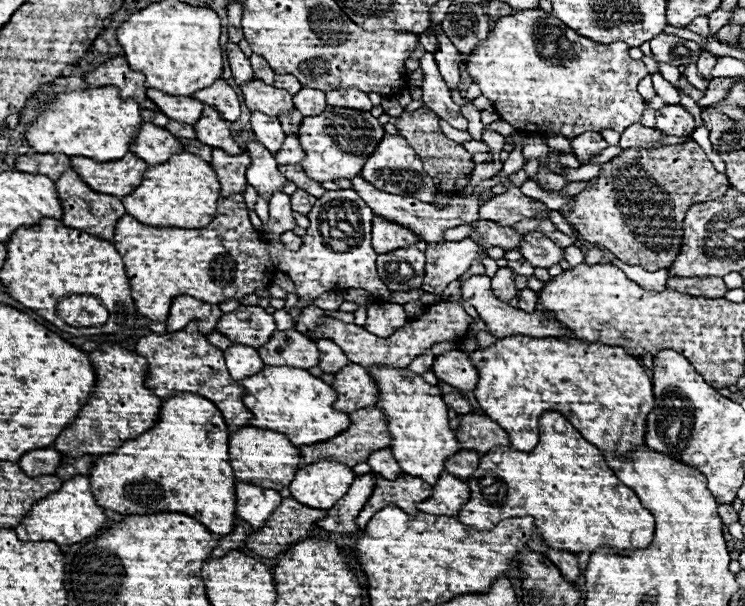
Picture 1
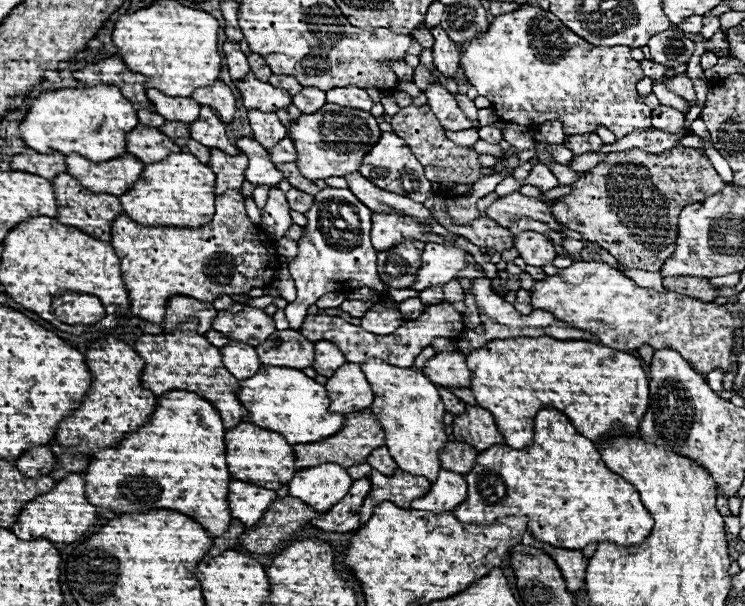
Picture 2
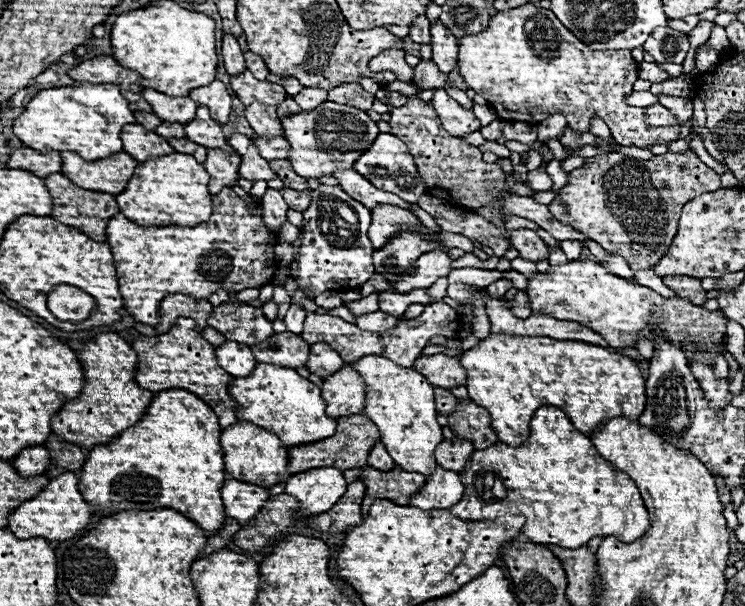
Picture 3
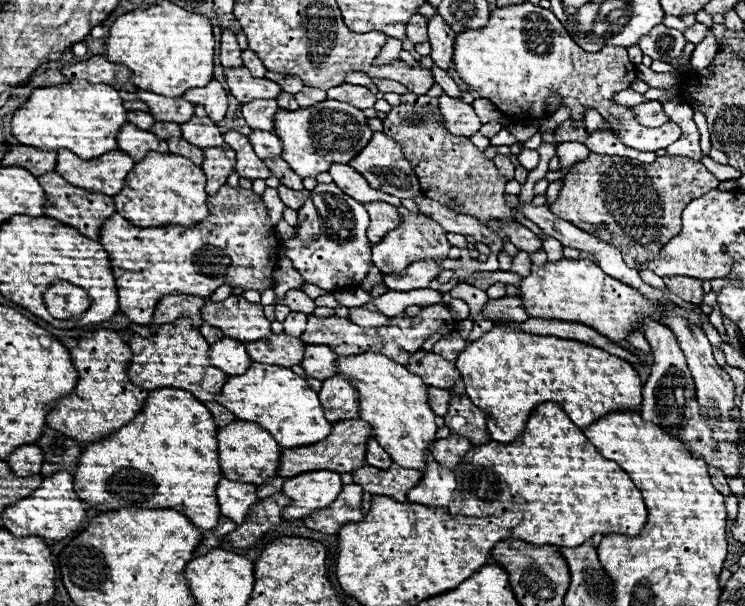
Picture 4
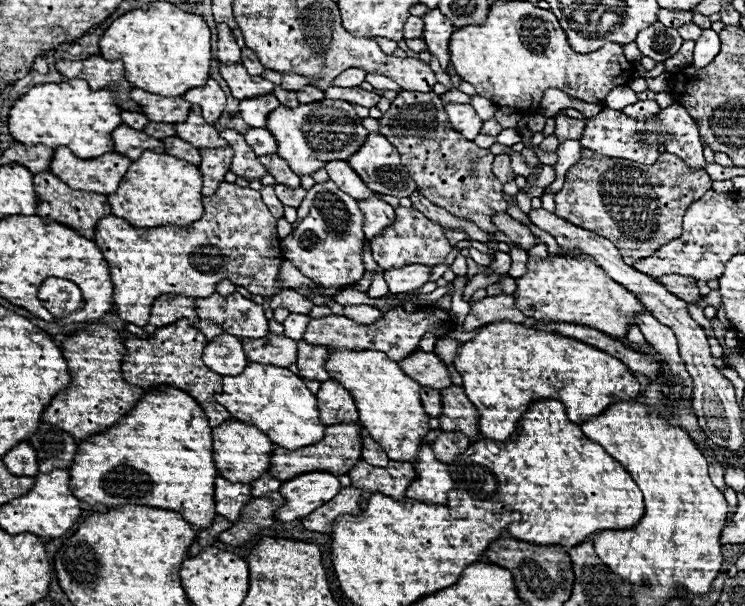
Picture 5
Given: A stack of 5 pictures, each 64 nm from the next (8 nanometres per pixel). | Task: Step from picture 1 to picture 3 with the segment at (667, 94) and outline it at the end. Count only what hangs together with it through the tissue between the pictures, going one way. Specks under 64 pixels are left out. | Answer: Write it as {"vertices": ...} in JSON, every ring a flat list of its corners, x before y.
{"vertices":[[660,94,658,100,662,106,668,106,668,110,672,110,676,114,676,118,680,118,680,124,684,124,692,116,692,100,690,98]]}

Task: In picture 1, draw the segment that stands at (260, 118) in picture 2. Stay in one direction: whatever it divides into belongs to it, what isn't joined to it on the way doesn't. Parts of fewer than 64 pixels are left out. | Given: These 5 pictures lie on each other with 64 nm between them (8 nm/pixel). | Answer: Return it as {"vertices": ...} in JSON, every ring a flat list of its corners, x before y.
{"vertices":[[252,112,252,130,258,142,262,142,272,154,276,154,282,148,286,134,282,132,282,126,276,118,268,118,266,114]]}

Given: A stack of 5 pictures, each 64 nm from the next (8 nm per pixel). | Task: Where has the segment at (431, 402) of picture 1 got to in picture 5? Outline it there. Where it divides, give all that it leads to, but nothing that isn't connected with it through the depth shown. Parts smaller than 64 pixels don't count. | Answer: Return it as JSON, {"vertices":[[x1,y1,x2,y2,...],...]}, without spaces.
{"vertices":[[330,350,330,358,326,362,326,368,330,372,330,378,338,380,340,384,344,384,344,388,354,396,354,402,358,406,358,414,360,414,360,422,364,422,364,428,370,432,370,436,386,450,386,454,390,456,390,460,396,462,410,462,414,464,418,460,418,450,424,446,422,438,430,432,430,416,424,412,422,400,420,400,420,384,412,378,408,378,402,370,400,364,390,360,386,354,382,352,372,352,372,350]]}

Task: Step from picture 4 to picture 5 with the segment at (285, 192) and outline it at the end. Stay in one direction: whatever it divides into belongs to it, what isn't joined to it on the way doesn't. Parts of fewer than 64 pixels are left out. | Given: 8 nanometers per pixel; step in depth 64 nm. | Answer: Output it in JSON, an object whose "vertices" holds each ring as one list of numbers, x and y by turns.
{"vertices":[[276,184,274,188,276,188,276,196,284,202,284,206,298,208,298,206,300,206,300,202,304,200,304,196,306,196,306,190,304,190,302,186,300,186,300,188,296,188,296,190,292,190,292,188,284,186,284,184]]}

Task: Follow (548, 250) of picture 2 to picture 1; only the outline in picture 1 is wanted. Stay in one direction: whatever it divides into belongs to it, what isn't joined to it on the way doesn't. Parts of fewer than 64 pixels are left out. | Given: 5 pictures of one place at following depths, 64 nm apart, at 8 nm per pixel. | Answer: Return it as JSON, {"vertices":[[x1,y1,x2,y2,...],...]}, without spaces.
{"vertices":[[528,232,522,238,518,250,522,252,524,260,534,268,550,268,564,260,564,248,560,248,540,232]]}

